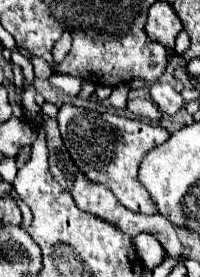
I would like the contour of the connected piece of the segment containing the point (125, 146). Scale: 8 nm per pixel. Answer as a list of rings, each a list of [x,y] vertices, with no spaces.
[[[65,104],[59,108],[57,116],[61,136],[65,142],[65,148],[69,150],[73,162],[83,170],[83,174],[95,182],[107,186],[115,198],[127,206],[131,212],[141,214],[157,214],[157,206],[151,200],[149,192],[139,182],[139,164],[147,156],[149,150],[163,144],[169,138],[169,132],[161,126],[147,124],[141,120],[123,118],[109,112],[95,112],[87,108],[79,108],[73,104]]]

